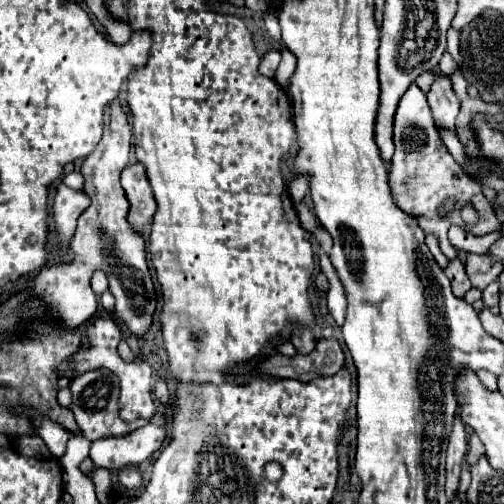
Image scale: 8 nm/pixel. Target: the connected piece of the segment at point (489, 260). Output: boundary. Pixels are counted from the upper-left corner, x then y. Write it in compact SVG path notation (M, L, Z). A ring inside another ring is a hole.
M467 255L465 261L465 269L467 275L471 279L471 285L477 289L485 289L489 283L497 281L497 277L503 271L503 263L499 263L499 259L491 257L491 255Z

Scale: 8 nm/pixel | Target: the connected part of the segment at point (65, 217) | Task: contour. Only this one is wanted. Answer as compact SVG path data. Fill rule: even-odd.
M59 185L53 201L53 221L55 221L55 235L61 251L69 249L71 237L77 227L77 217L83 213L87 205L89 205L89 197L83 195L83 191L75 191L65 185Z

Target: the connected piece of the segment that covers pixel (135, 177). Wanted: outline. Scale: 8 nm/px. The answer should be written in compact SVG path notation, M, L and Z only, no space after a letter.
M141 163L127 165L127 169L121 173L121 185L131 203L127 221L135 231L141 231L145 225L151 223L153 213L157 209L153 191L151 191L147 175L145 175L145 167Z

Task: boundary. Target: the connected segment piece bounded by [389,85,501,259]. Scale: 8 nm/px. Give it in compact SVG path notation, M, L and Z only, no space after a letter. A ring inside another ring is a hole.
M411 85L399 101L399 107L395 113L393 141L395 141L395 155L391 159L389 181L391 181L391 191L397 197L395 201L403 211L419 217L419 225L423 227L425 233L433 233L439 237L441 251L447 259L457 257L455 247L451 247L449 239L447 239L447 229L451 225L465 225L459 215L461 203L471 201L475 205L475 209L479 211L479 223L473 227L467 227L473 235L481 237L481 235L487 235L487 233L499 229L501 223L495 217L491 203L481 193L481 187L467 175L467 171L461 165L455 163L455 159L447 151L447 147L443 145L439 131L435 127L435 121L431 117L427 97L417 85ZM451 199L455 203L453 209L439 215L439 209L445 205L445 201L451 201Z

